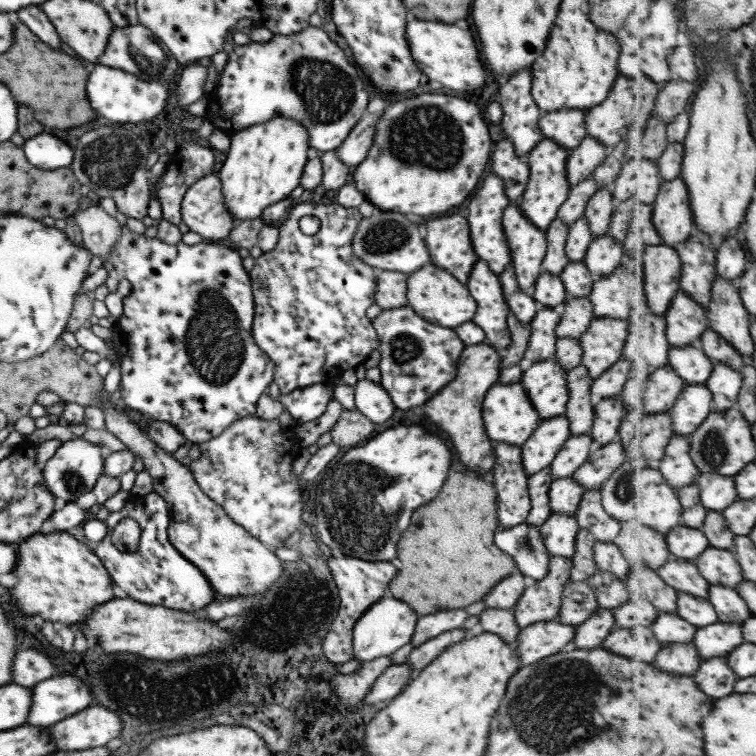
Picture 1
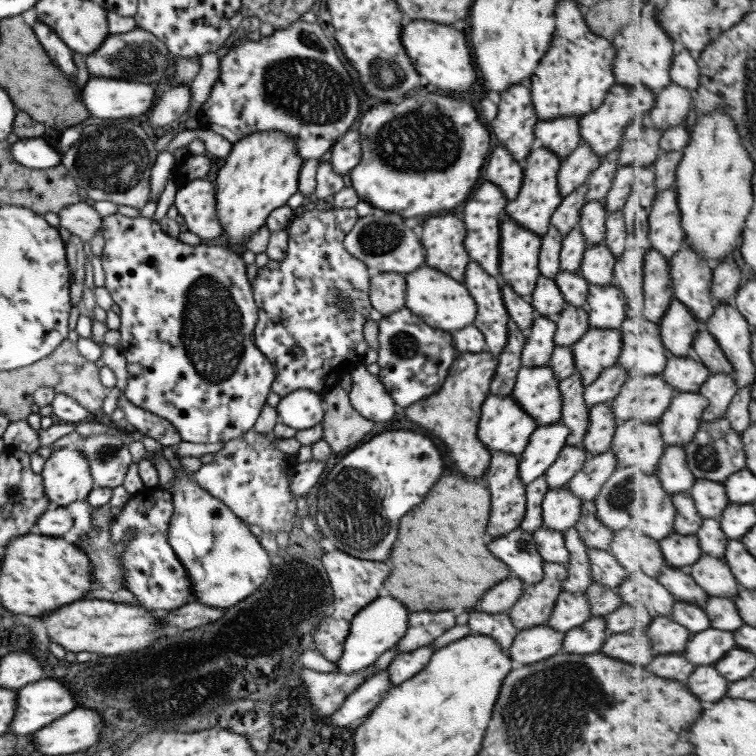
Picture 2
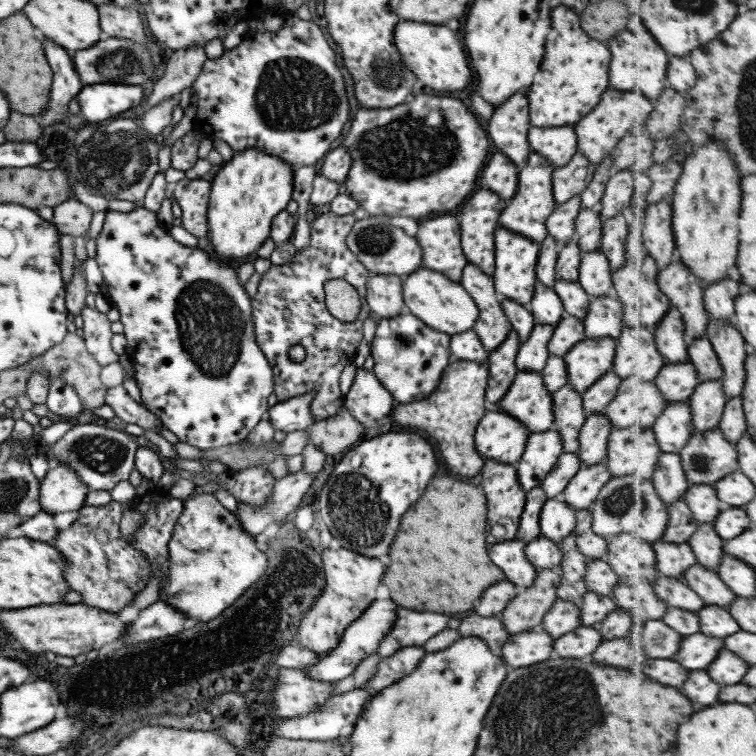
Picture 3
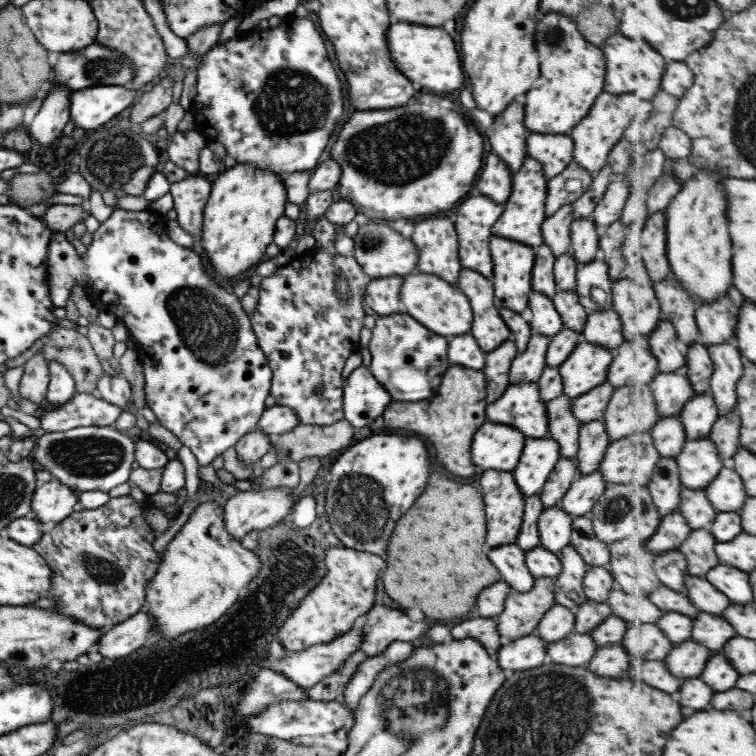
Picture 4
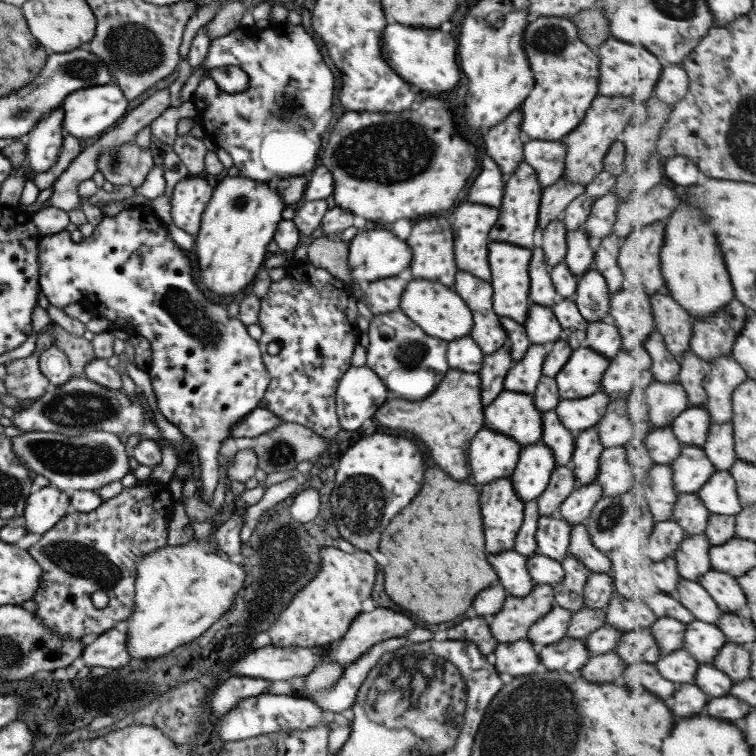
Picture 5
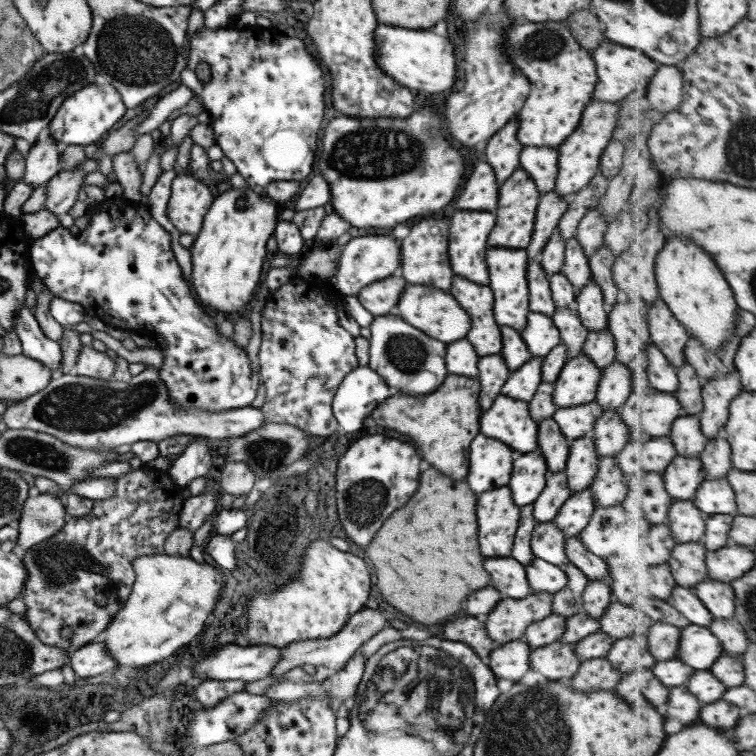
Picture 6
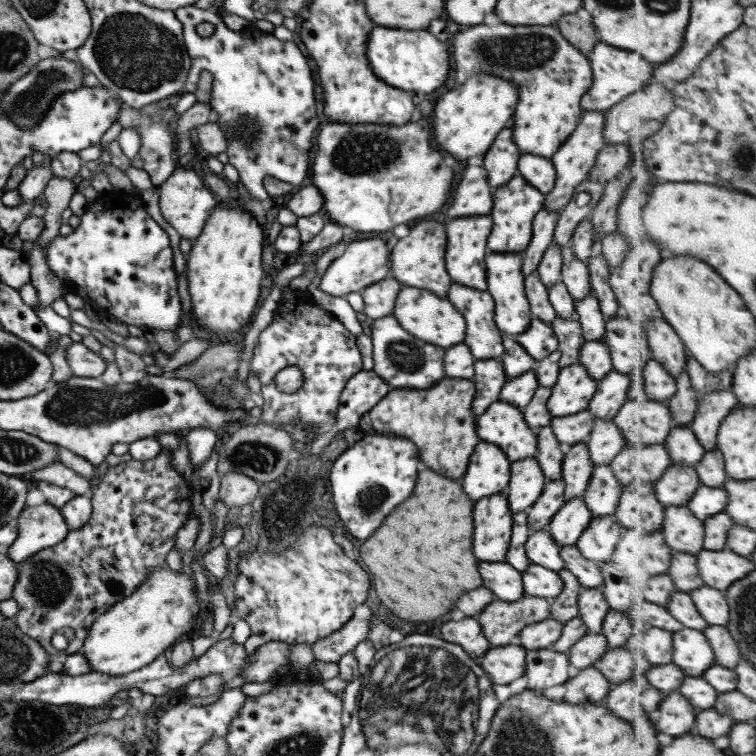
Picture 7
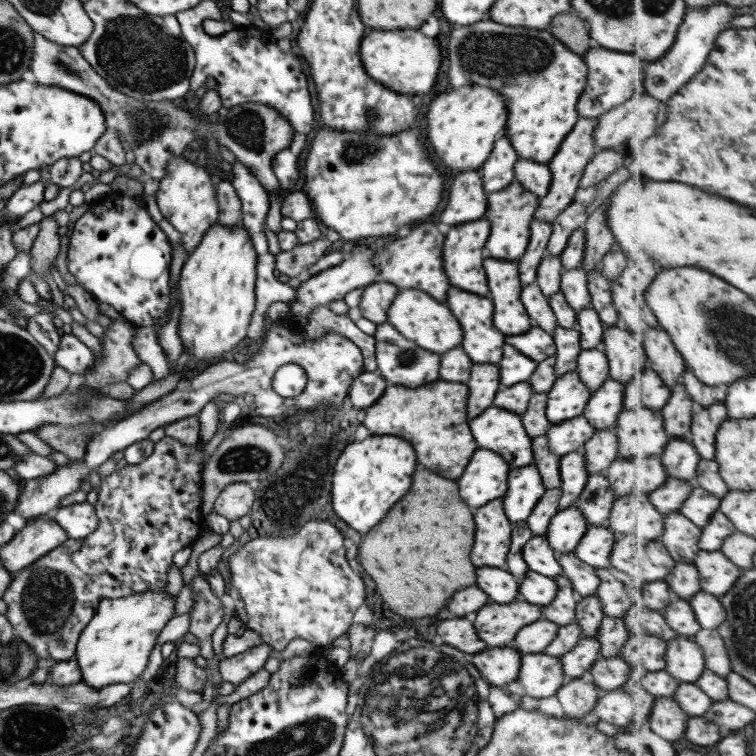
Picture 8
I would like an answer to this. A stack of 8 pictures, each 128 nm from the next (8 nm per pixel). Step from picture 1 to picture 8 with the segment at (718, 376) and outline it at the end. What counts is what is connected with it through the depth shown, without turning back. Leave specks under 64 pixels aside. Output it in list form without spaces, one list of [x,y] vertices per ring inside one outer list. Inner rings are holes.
[[[683,437],[671,438],[662,456],[669,477],[695,482],[697,467],[703,458],[692,441]]]

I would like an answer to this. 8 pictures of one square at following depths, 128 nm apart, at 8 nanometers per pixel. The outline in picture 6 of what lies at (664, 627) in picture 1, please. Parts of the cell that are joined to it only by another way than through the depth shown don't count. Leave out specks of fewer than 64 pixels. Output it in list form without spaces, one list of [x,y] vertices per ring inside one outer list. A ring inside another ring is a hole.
[[[647,634],[614,639],[604,658],[623,675],[635,669],[651,669],[658,661],[651,654]]]

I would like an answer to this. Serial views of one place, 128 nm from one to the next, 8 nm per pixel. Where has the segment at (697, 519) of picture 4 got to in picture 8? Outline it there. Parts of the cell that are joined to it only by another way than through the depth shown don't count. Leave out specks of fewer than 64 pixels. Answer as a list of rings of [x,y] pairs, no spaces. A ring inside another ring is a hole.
[[[681,512],[664,517],[661,541],[677,563],[695,562],[700,554],[700,538],[703,530]]]

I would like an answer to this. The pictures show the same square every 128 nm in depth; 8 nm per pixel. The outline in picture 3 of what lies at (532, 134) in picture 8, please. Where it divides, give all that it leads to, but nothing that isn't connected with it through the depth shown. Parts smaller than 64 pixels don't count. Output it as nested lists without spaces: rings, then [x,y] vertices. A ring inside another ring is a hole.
[[[557,6],[551,10],[551,30],[555,34],[547,34],[545,38],[545,54],[541,60],[537,76],[533,76],[533,84],[527,92],[527,106],[529,106],[529,125],[539,128],[557,128],[557,126],[574,126],[599,102],[601,92],[607,88],[607,66],[609,66],[609,50],[585,36],[579,28],[579,18],[569,8]]]

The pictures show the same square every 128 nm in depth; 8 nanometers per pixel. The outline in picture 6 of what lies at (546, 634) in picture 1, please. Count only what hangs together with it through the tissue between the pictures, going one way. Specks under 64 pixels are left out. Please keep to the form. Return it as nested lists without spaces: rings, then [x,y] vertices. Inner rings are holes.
[[[519,640],[507,642],[499,648],[495,648],[489,654],[489,668],[495,674],[495,678],[518,682],[519,678],[530,669],[530,649],[527,642]]]

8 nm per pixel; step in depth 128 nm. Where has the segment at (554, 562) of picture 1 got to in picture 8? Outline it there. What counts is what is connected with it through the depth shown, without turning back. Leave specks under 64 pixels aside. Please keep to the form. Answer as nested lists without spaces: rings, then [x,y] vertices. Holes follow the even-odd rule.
[[[520,599],[511,604],[487,604],[477,610],[473,628],[487,646],[505,646],[519,628],[542,618],[541,608]]]

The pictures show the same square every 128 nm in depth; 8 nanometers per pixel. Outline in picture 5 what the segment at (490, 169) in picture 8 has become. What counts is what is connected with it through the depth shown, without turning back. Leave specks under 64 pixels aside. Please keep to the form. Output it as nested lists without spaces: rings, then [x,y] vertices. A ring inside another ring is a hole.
[[[519,108],[509,112],[500,124],[483,133],[483,146],[487,156],[493,158],[504,176],[510,175],[524,160],[522,151],[524,138],[521,136],[521,112]]]

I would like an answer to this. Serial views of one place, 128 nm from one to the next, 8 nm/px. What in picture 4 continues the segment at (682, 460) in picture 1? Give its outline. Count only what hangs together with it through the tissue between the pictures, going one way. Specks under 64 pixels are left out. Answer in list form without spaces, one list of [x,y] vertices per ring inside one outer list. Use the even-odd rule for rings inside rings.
[[[662,456],[648,484],[652,499],[663,517],[680,508],[685,486],[679,476],[679,468],[676,458]]]

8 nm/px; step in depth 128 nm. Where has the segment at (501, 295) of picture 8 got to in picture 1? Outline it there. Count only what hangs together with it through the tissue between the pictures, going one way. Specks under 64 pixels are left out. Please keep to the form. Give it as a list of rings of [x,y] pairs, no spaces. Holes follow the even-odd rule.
[[[510,202],[504,208],[501,224],[518,287],[531,297],[535,279],[542,272],[545,233],[529,222],[515,202]]]

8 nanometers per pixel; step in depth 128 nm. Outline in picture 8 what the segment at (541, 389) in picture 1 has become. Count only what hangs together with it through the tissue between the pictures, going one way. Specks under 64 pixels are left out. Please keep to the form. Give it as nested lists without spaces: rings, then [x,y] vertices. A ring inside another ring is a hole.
[[[490,406],[468,421],[468,425],[477,446],[496,452],[505,460],[505,464],[509,468],[521,468],[532,465],[532,442],[530,436],[527,436],[524,431],[520,415],[496,406]]]

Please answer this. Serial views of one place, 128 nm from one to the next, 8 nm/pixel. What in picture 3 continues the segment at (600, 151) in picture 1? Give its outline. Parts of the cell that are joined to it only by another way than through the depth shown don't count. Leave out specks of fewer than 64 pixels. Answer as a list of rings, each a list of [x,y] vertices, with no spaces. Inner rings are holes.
[[[579,151],[571,156],[565,166],[554,168],[551,182],[555,204],[563,204],[578,195],[591,180],[595,169],[596,165],[591,164]]]

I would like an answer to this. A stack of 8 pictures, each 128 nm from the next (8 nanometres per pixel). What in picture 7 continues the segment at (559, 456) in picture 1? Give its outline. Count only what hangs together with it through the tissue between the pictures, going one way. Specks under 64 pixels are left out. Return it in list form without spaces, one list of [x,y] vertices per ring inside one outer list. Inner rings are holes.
[[[561,479],[546,482],[539,498],[526,511],[527,528],[531,532],[547,528],[551,517],[563,505],[564,482]]]

